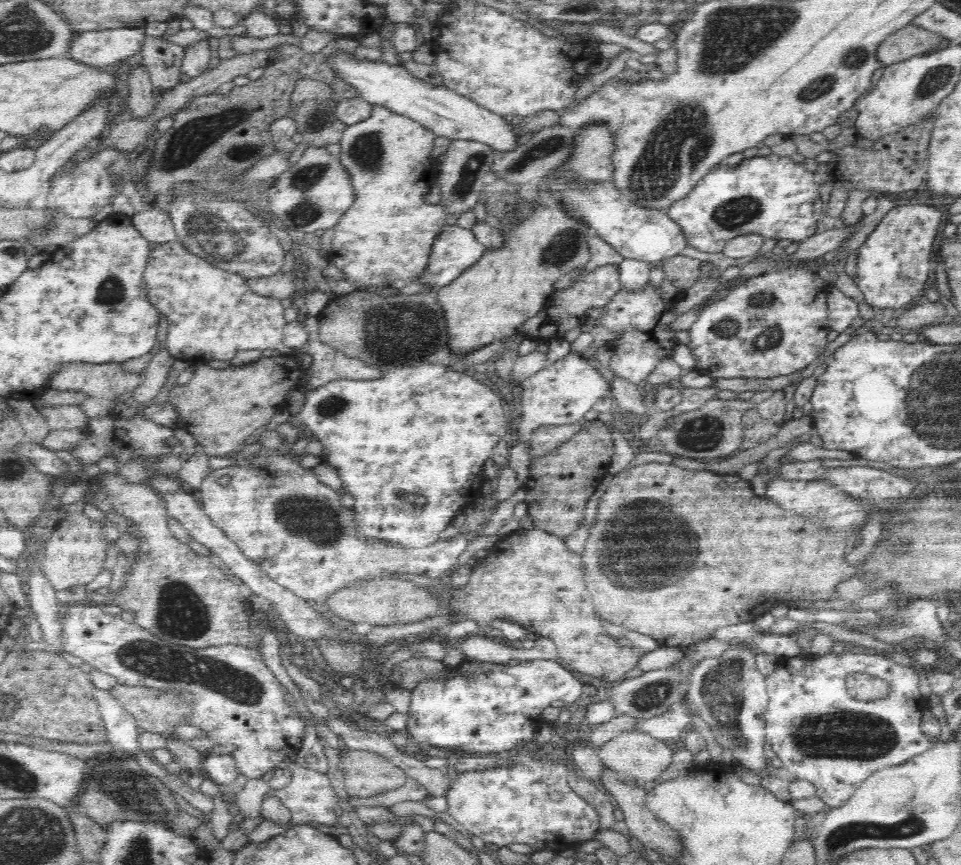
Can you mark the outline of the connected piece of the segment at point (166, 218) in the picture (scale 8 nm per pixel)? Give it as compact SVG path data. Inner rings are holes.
M147 205L144 211L131 217L132 224L149 241L162 244L177 238L173 222L166 208Z

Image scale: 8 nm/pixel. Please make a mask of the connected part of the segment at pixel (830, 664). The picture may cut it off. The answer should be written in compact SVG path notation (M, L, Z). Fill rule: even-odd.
M848 651L843 654L836 655L834 652L826 654L821 658L812 658L811 656L790 657L784 665L777 665L774 672L766 677L767 694L769 695L769 706L764 714L766 740L772 744L772 749L776 753L783 764L783 767L797 779L804 779L811 782L816 787L815 795L822 799L830 808L838 808L842 806L853 794L860 788L863 780L866 780L871 774L877 770L889 766L908 763L914 756L919 756L926 750L931 750L939 742L939 737L928 737L922 729L920 729L920 720L922 720L922 711L924 706L920 706L924 696L919 693L919 674L914 667L907 667L896 661L894 658L886 658L886 654L872 655L870 654L851 654ZM855 672L866 672L870 676L882 679L890 685L890 693L878 700L876 703L870 701L854 700L847 692L846 679Z

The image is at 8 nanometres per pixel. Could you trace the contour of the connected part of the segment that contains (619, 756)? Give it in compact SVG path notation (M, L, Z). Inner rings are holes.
M637 730L620 733L609 740L598 751L602 763L612 768L618 778L631 780L635 784L643 785L651 780L656 781L672 765L673 752L668 748L668 742L658 740Z

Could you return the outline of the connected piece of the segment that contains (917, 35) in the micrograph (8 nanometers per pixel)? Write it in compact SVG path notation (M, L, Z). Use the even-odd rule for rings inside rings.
M910 23L881 42L877 48L877 57L881 66L887 67L913 56L934 51L943 40L942 35Z

